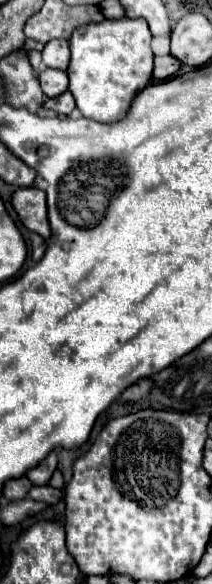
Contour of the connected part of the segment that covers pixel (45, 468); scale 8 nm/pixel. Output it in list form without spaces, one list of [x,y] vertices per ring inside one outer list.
[[[50,452],[46,456],[46,460],[42,460],[36,468],[30,468],[30,472],[26,472],[26,476],[30,478],[32,484],[48,484],[54,470],[56,470],[56,452]]]

